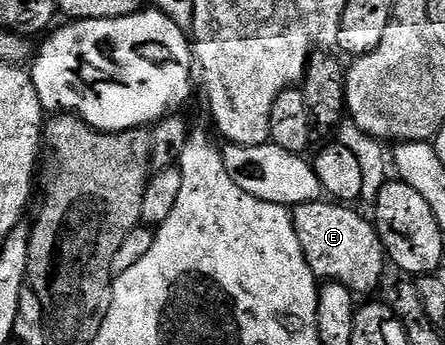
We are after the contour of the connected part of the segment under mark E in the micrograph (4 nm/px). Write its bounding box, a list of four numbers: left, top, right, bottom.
[292,197,388,297]

